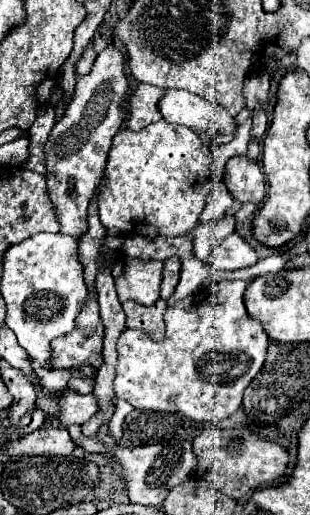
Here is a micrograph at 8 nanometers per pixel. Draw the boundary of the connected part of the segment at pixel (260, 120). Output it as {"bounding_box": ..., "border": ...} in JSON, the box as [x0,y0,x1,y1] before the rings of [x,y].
{"bounding_box":[251,112,267,142],"border":[[[263,112],[253,114],[253,128],[251,128],[251,140],[261,142],[267,132],[267,116]]]}

